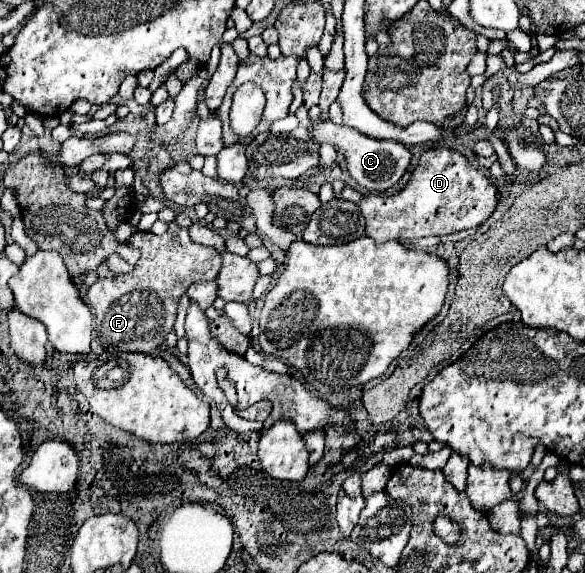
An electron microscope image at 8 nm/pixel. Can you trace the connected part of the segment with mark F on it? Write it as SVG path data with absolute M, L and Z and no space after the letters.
M169 222L165 234L155 236L151 232L137 232L129 238L129 244L141 250L141 258L131 274L117 278L97 278L85 296L91 306L97 334L105 350L109 352L145 352L161 346L167 332L175 324L179 298L193 282L213 280L221 270L221 256L207 246L195 244L189 238L189 230L175 222Z

